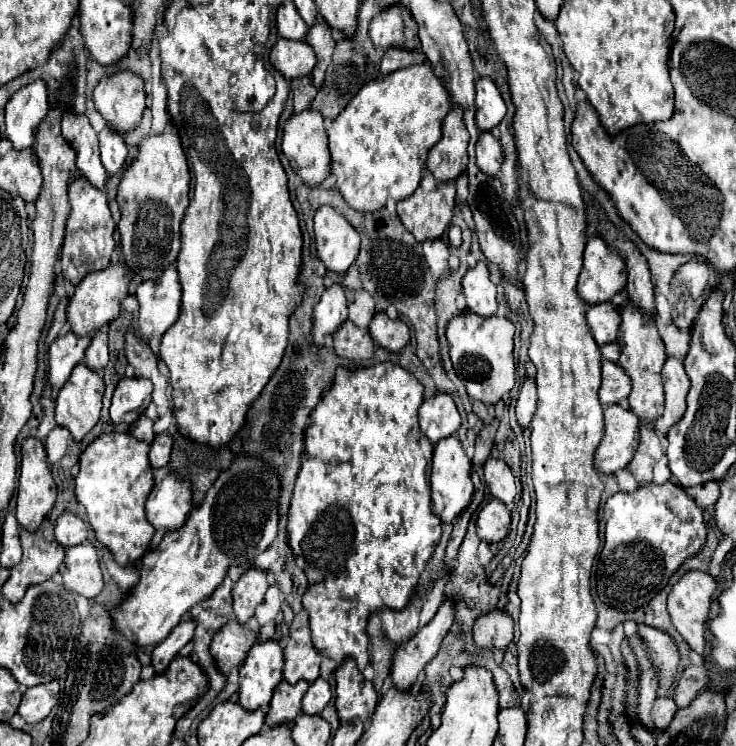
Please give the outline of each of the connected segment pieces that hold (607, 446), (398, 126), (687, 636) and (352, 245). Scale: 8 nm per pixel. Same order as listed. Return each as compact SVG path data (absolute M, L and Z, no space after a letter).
M614 405L604 411L604 423L606 431L602 443L596 449L594 465L604 473L616 473L632 461L638 449L638 419L634 419L634 413L630 409Z
M412 65L402 71L394 71L382 79L372 79L354 95L350 107L334 119L328 129L328 149L330 149L330 175L336 177L336 187L352 209L378 211L386 207L386 201L402 201L414 193L422 179L426 167L428 151L438 143L442 135L442 121L452 109L450 95L442 81L432 73L428 65Z
M688 571L672 587L670 597L668 597L668 613L672 617L672 625L684 637L684 641L690 645L690 649L700 655L706 649L706 623L708 623L708 613L710 613L714 591L716 591L716 581L712 575L702 573L702 571Z
M324 205L314 217L316 251L328 271L344 273L360 251L360 235L334 207Z

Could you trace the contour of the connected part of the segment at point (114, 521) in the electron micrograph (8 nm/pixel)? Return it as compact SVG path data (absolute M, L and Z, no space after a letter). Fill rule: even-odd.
M112 431L92 441L80 455L76 497L86 507L86 515L96 539L112 551L116 563L120 565L134 565L140 561L154 535L154 529L146 521L144 513L144 503L154 487L148 449L150 445L134 439L130 433Z

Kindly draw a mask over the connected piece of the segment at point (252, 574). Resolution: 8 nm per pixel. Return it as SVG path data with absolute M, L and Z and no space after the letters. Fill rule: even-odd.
M248 569L242 573L238 583L232 589L234 599L234 615L238 623L246 623L250 617L254 617L256 607L264 601L264 595L268 591L270 583L264 571L260 569Z

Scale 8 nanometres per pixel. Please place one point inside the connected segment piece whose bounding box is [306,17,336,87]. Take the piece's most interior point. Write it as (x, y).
(319, 35)

